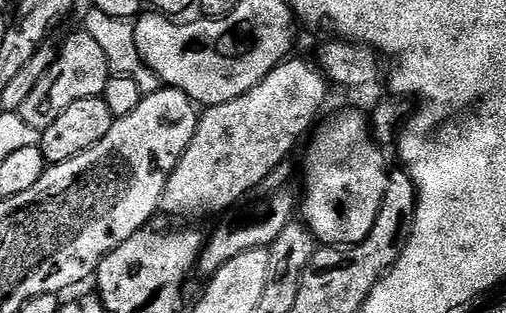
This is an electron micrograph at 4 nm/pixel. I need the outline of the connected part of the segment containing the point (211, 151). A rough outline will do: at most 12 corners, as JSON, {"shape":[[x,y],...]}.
{"shape":[[290,57],[200,112],[164,214],[228,212],[314,130],[331,87]]}

